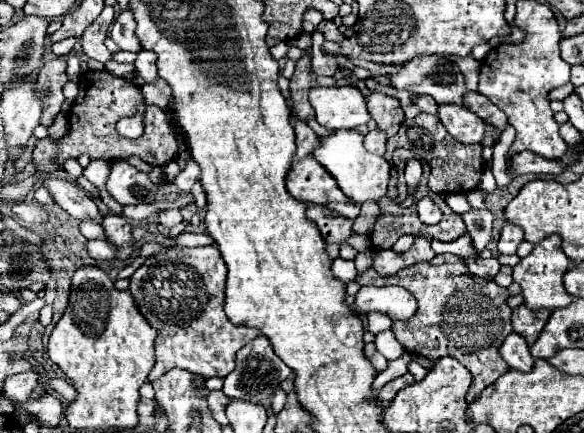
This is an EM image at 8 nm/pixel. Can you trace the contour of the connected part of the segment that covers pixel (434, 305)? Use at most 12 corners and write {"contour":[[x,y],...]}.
{"contour":[[439,254],[361,286],[401,286],[397,340],[467,366],[469,402],[509,370],[509,292]]}

